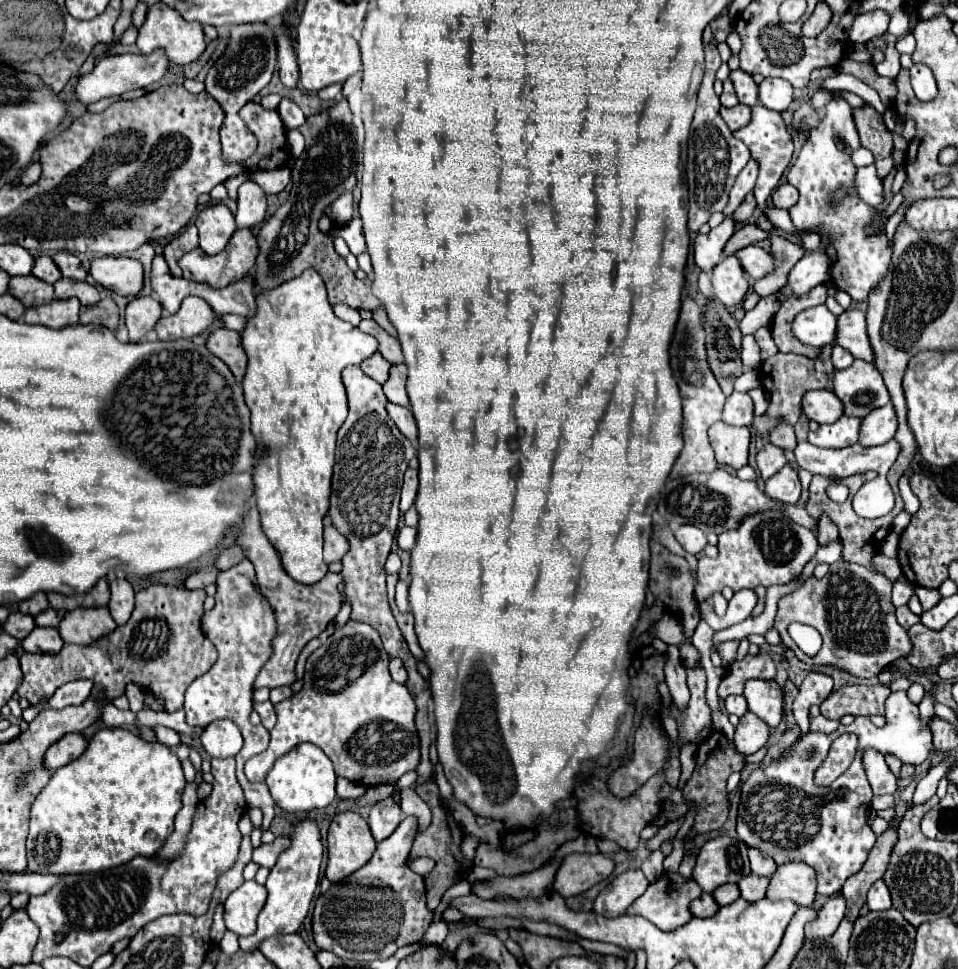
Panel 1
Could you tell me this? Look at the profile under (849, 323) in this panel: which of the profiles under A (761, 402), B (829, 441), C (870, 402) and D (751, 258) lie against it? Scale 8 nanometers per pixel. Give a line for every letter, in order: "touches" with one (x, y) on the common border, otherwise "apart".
A: apart
B: apart
C: touches (864, 360)
D: apart

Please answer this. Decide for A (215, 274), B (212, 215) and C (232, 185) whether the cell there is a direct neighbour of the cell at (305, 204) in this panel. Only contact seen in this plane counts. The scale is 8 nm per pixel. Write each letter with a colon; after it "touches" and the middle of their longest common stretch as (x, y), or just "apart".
A: touches (257, 254)
B: apart
C: apart

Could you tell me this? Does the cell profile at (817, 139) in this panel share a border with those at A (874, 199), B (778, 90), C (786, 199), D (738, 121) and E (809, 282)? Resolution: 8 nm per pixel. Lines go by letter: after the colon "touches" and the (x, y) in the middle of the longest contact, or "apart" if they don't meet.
A: touches (858, 193)
B: apart
C: touches (798, 194)
D: apart
E: touches (830, 271)

